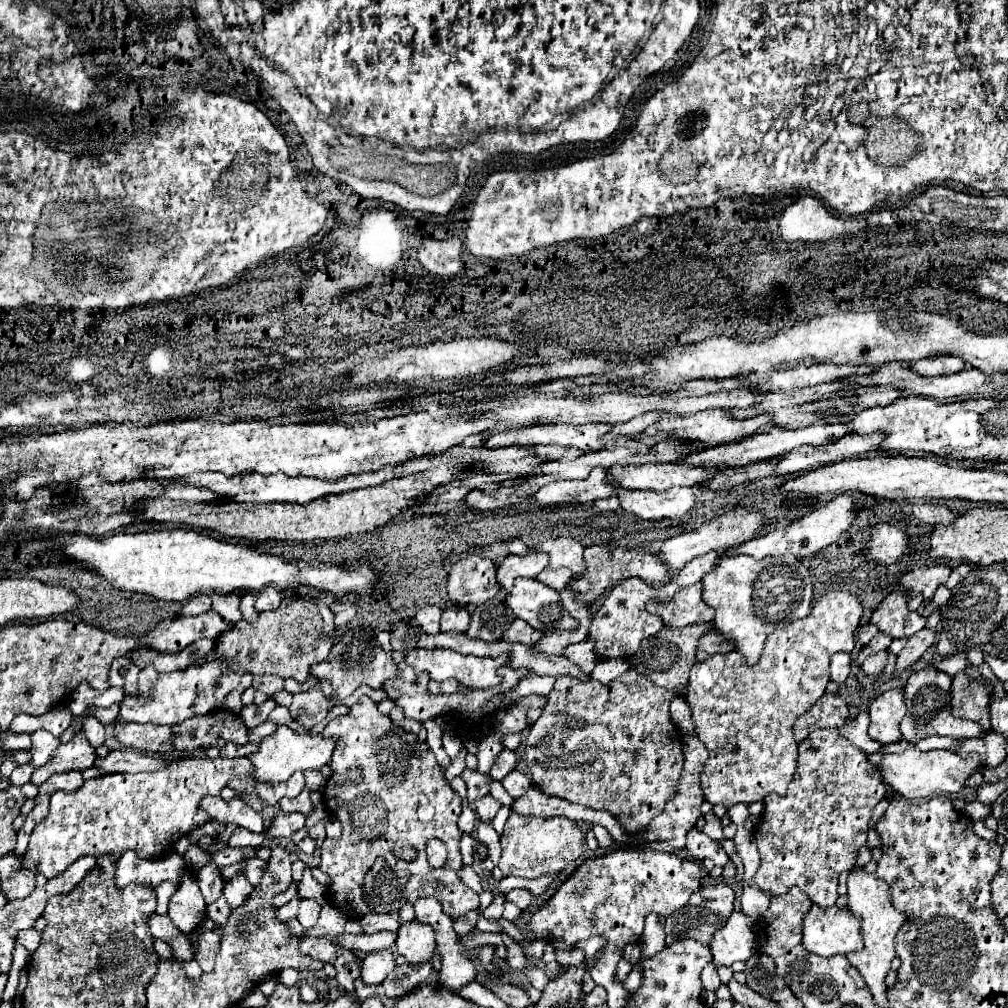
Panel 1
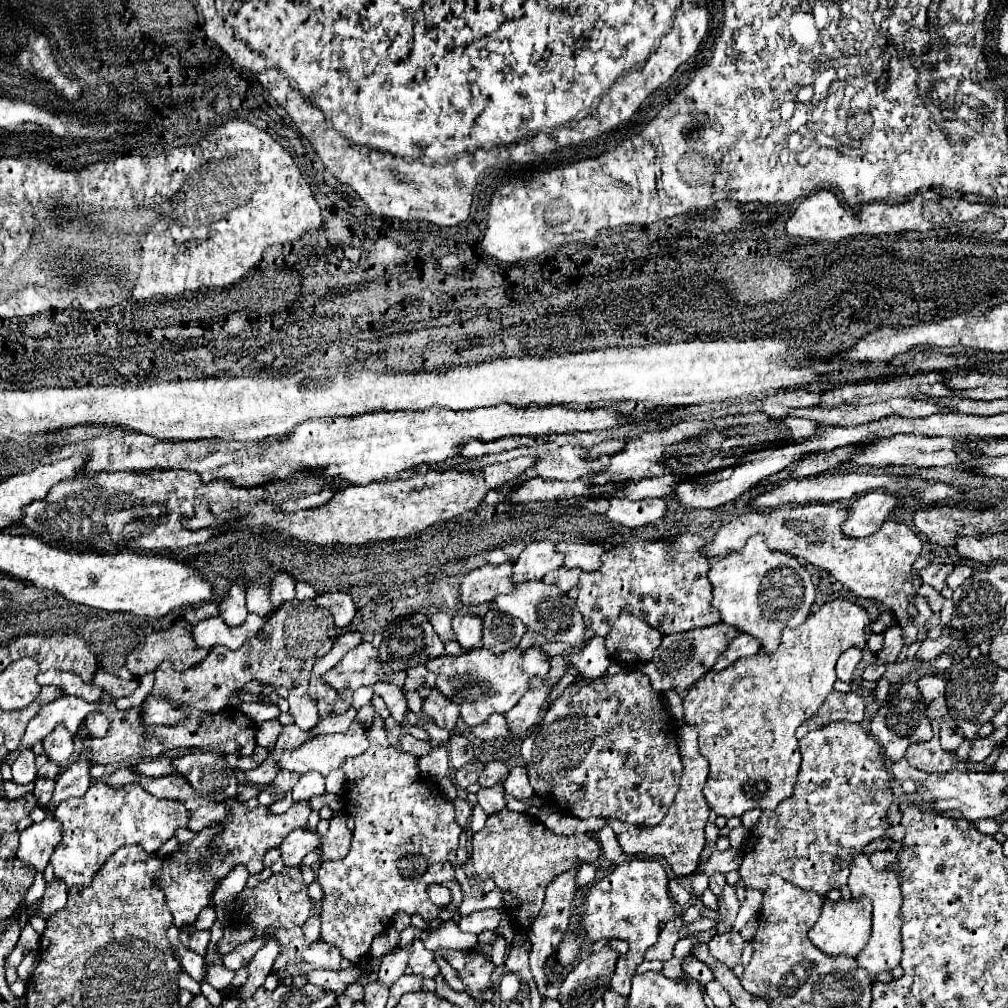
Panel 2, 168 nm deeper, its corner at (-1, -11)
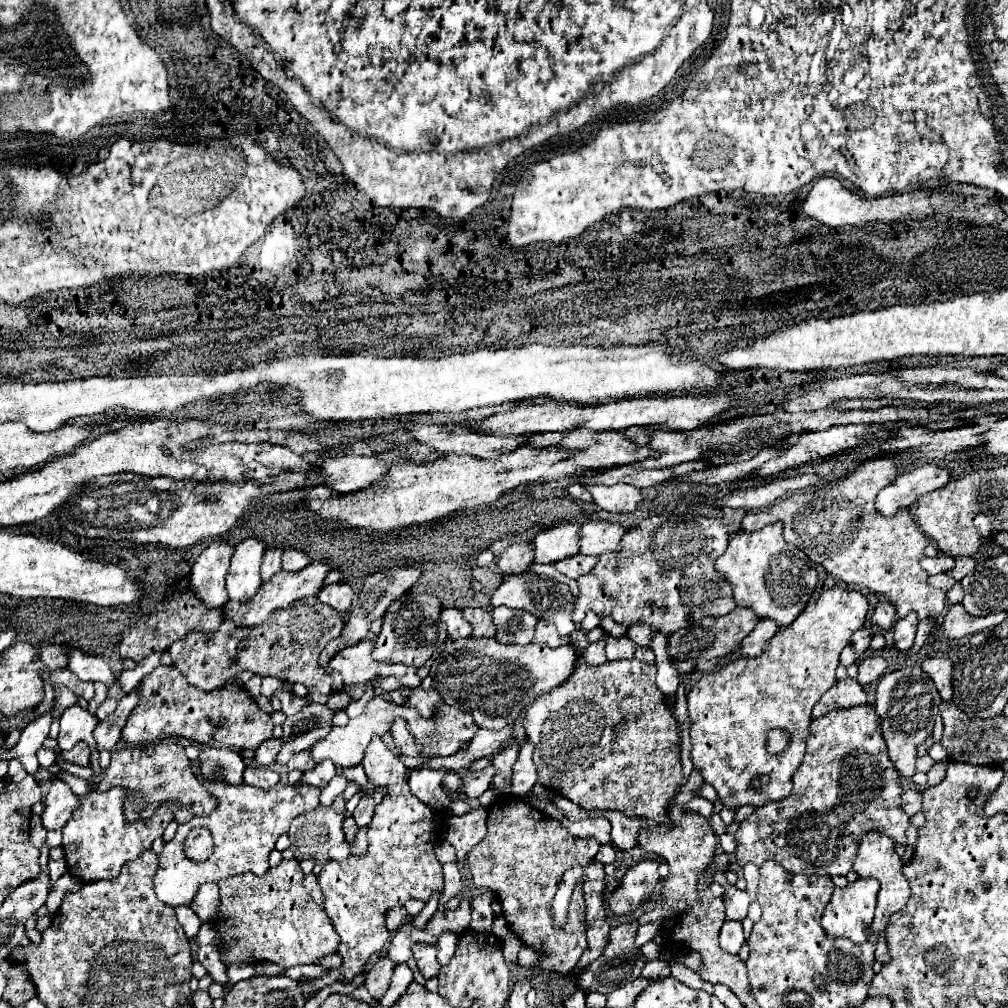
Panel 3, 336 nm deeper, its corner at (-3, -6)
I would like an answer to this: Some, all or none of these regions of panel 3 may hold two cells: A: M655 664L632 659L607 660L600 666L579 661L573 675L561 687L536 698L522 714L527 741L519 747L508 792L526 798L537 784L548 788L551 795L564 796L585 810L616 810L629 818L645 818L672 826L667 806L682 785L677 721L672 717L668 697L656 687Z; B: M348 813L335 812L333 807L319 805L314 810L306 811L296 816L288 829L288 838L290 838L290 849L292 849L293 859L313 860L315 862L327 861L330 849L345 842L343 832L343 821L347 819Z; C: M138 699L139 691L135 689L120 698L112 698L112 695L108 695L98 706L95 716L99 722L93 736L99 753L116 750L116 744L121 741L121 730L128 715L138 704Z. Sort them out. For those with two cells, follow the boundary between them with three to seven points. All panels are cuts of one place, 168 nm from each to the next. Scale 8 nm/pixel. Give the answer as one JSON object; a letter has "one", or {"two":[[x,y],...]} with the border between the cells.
{"A":{"two":[[527,741],[533,745],[532,763],[535,767],[537,782]]},"B":"one","C":{"two":[[118,698],[113,711],[99,720]]}}

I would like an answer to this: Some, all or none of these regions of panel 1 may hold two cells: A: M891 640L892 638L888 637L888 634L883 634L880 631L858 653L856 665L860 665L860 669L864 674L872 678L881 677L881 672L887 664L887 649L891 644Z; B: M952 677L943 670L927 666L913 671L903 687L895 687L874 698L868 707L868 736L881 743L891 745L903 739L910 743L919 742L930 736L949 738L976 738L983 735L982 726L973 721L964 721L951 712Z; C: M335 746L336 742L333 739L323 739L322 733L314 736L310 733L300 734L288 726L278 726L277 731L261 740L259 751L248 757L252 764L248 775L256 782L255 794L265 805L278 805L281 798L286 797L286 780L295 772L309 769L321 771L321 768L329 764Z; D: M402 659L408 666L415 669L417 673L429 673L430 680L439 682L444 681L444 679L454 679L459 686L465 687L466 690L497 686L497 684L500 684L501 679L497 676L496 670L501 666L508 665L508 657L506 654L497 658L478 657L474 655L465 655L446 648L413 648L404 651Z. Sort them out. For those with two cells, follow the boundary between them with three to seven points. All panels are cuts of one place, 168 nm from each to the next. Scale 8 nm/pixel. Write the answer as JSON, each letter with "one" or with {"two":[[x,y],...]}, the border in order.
{"A":{"two":[[886,651],[881,650],[871,653],[862,662],[862,665]]},"B":{"two":[[902,687],[903,704],[906,707],[906,712],[899,722],[899,731],[902,738]]},"C":{"two":[[285,782],[273,784],[256,783]]},"D":"one"}

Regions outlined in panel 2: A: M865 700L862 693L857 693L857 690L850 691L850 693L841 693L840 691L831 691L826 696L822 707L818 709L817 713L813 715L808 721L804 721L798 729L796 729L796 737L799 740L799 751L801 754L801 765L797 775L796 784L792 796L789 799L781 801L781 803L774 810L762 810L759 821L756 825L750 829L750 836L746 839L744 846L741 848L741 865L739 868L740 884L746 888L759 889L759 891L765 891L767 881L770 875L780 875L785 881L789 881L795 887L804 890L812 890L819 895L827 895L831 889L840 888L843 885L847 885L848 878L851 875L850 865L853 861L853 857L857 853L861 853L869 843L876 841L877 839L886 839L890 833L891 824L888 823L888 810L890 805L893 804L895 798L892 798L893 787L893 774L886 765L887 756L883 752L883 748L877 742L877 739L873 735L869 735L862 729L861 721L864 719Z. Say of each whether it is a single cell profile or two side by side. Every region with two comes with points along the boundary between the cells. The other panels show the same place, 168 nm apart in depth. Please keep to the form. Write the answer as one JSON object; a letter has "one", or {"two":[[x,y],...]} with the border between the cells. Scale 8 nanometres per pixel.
{"A":{"two":[[859,723],[847,720],[834,720],[810,730],[798,739]]}}

